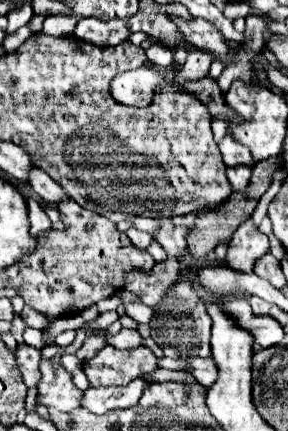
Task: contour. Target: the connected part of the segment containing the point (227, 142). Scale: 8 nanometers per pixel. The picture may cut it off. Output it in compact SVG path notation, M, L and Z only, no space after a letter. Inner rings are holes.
M230 133L220 141L220 153L222 153L222 159L228 167L236 167L236 165L248 165L248 167L254 167L254 159L252 159L252 153L240 145L238 141L234 141L230 137Z

